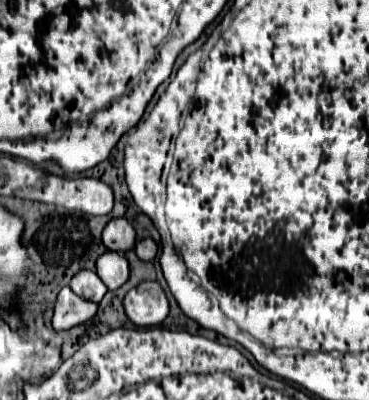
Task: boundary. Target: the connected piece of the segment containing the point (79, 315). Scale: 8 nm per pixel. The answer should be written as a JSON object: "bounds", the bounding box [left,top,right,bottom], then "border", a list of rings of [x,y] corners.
{"bounds":[53,288,97,330],"border":[[[63,288],[55,300],[55,314],[53,314],[53,328],[55,330],[69,330],[81,322],[87,322],[97,312],[97,304],[89,302],[71,288]]]}

